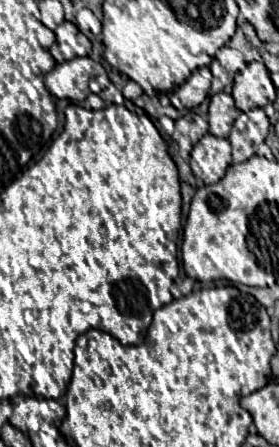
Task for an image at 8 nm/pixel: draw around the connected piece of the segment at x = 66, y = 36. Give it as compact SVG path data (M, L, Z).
M64 21L54 31L56 40L49 49L57 63L87 56L92 48L90 40L71 22Z

